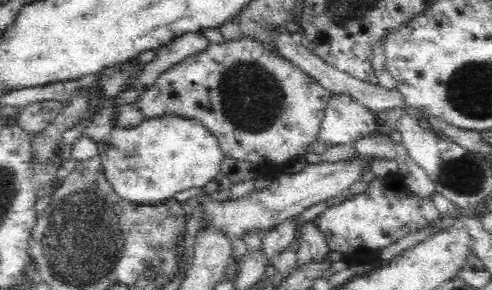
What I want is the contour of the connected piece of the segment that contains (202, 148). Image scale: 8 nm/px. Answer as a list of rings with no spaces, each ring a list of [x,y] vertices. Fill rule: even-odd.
[[[163,116],[144,120],[136,128],[114,127],[105,140],[97,143],[105,177],[115,192],[123,199],[144,205],[158,205],[173,199],[177,192],[189,188],[203,188],[219,172],[226,168],[227,159],[221,149],[221,143],[204,122],[196,118],[181,116]]]

